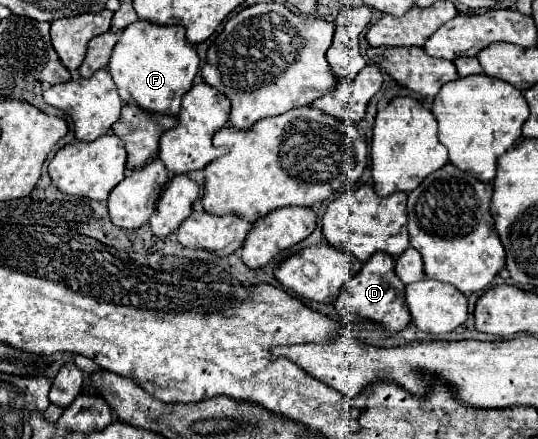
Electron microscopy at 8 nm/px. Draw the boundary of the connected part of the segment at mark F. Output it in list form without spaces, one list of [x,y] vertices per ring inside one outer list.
[[[137,21],[121,33],[107,69],[123,103],[137,105],[149,113],[175,117],[181,109],[181,97],[191,89],[199,71],[199,57],[193,45],[185,39],[185,29],[181,25],[155,25],[149,21]]]

